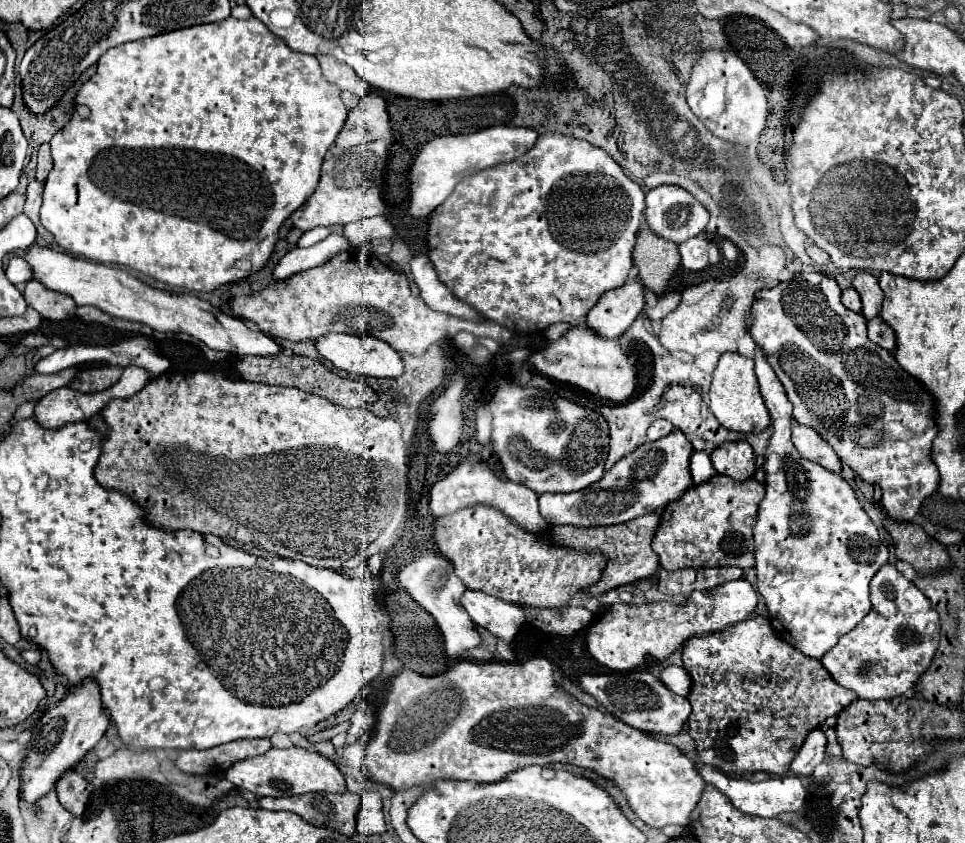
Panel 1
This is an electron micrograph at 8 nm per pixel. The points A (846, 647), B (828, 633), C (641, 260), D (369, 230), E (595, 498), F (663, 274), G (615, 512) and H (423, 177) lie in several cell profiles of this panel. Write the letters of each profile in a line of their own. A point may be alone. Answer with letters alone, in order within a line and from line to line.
A
B
C F
D
E G
H

